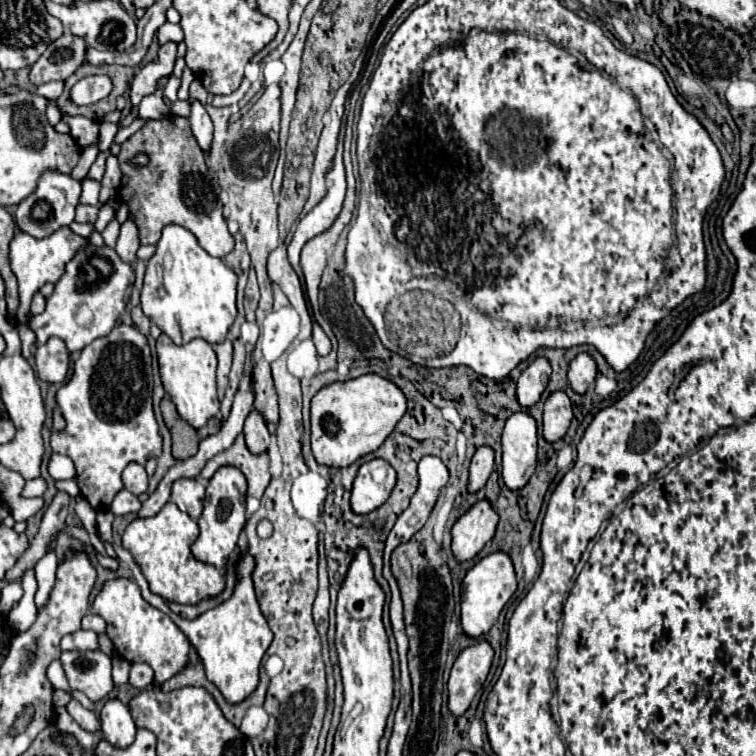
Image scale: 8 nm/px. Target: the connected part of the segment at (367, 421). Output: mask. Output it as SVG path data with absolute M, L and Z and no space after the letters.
M362 374L346 382L324 386L312 398L312 454L318 464L344 468L358 458L378 450L394 432L398 420L404 416L408 400L404 392L380 374Z

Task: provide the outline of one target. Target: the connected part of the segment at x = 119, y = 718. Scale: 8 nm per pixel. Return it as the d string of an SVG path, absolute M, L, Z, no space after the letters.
M108 700L100 712L102 738L114 748L128 748L134 742L136 726L128 708L118 700Z

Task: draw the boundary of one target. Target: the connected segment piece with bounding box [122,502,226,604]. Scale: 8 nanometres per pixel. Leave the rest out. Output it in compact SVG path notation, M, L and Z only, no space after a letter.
M168 502L156 516L152 518L142 518L142 520L132 520L130 526L126 528L124 536L122 536L122 546L132 554L134 562L140 566L144 578L150 584L150 590L158 596L162 596L168 602L178 602L178 604L198 604L198 600L206 600L206 596L218 596L224 592L226 588L226 578L224 572L218 570L212 564L200 562L192 556L192 544L198 538L198 524L184 512L178 510L176 504Z

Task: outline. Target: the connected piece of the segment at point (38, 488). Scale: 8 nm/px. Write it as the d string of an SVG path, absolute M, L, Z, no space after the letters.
M34 478L34 480L28 480L24 490L22 490L22 496L24 498L36 498L36 496L42 496L46 490L46 482L42 478Z

